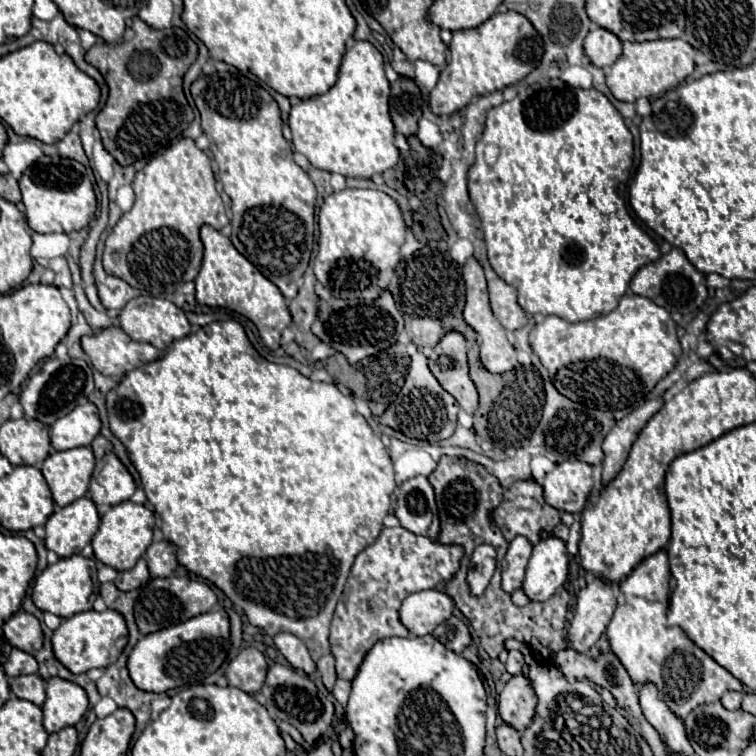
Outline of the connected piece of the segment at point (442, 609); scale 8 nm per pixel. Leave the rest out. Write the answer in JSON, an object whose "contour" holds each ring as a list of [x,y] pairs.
{"contour":[[[443,590],[415,592],[401,604],[401,622],[413,636],[427,636],[453,616],[455,602]]]}

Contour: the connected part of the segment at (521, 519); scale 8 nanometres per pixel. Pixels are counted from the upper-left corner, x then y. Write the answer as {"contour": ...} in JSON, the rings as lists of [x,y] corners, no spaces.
{"contour":[[[521,480],[521,482],[515,482],[507,492],[505,492],[505,500],[501,502],[501,506],[493,512],[493,518],[497,522],[497,526],[501,528],[503,536],[511,542],[515,536],[525,536],[531,540],[531,544],[537,544],[541,538],[539,538],[539,532],[541,530],[547,530],[551,532],[561,520],[559,520],[559,510],[549,506],[543,498],[543,488],[537,484],[537,482],[531,482],[531,480]]]}

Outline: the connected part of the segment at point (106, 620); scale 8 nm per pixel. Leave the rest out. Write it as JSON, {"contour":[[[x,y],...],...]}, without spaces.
{"contour":[[[109,608],[103,612],[87,610],[63,618],[61,626],[53,632],[51,638],[57,660],[61,660],[61,664],[69,668],[73,674],[83,674],[91,668],[107,668],[109,664],[115,664],[123,648],[127,646],[127,640],[129,640],[129,630],[123,614]]]}

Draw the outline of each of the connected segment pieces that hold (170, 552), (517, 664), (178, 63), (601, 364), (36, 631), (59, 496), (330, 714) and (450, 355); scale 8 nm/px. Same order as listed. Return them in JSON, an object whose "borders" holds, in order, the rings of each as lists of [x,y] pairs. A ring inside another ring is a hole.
{"borders":[[[[169,540],[153,542],[147,548],[147,564],[153,578],[157,576],[171,576],[171,572],[177,568],[177,550]]],[[[509,650],[509,658],[505,662],[505,668],[509,674],[521,674],[523,672],[523,666],[525,666],[525,660],[523,660],[523,654],[519,650]]],[[[133,18],[133,30],[135,30],[133,40],[121,42],[121,44],[111,44],[111,46],[95,44],[85,54],[85,60],[89,60],[89,64],[97,66],[109,84],[109,100],[107,100],[105,108],[97,114],[95,122],[97,122],[97,128],[99,128],[105,148],[113,154],[113,158],[121,166],[129,166],[137,160],[151,160],[153,156],[161,154],[193,122],[193,110],[183,94],[183,76],[199,54],[197,44],[181,28],[155,30],[155,28],[149,28],[141,18]]],[[[625,294],[613,312],[577,324],[559,316],[547,316],[535,324],[529,340],[563,396],[587,408],[611,412],[641,404],[681,356],[677,324],[671,314],[637,294]]],[[[19,610],[17,614],[13,614],[5,622],[3,630],[9,644],[27,654],[37,654],[43,648],[41,624],[33,614],[27,614],[25,610]]],[[[87,446],[53,452],[43,462],[43,476],[51,488],[57,506],[67,506],[87,494],[89,480],[95,468],[93,450]]],[[[273,664],[269,668],[269,674],[267,674],[267,680],[265,680],[261,694],[267,700],[265,706],[267,706],[269,714],[283,720],[283,722],[293,724],[311,746],[315,746],[323,738],[323,734],[329,730],[329,726],[335,718],[335,710],[325,708],[323,702],[319,700],[315,682],[311,682],[309,676],[305,676],[303,672],[289,668],[289,666],[283,666],[283,664]]],[[[449,332],[429,354],[429,368],[439,384],[455,396],[459,406],[473,414],[479,406],[479,394],[469,378],[467,340],[459,332]]]]}

